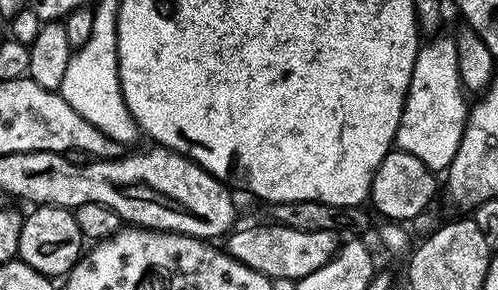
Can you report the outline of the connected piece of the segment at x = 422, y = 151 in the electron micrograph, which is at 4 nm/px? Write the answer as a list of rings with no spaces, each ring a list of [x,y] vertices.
[[[443,35],[428,39],[431,41],[420,47],[395,135],[398,151],[421,158],[421,162],[436,174],[442,173],[453,162],[457,146],[461,146],[461,134],[467,125],[469,111],[468,101],[463,101],[465,89],[457,70],[457,46],[450,35]]]

